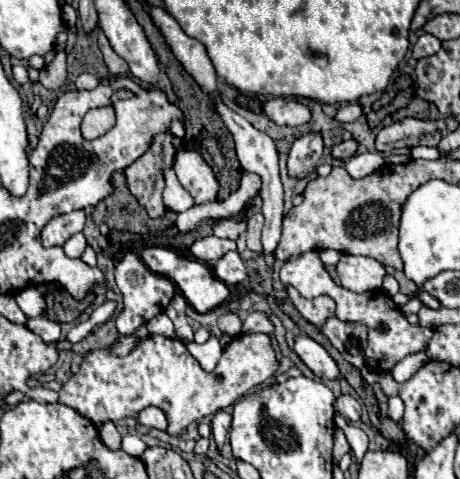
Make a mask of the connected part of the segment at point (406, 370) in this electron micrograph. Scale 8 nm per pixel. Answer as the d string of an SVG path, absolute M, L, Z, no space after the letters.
M418 352L418 354L410 354L406 356L402 362L398 362L394 368L392 368L392 376L396 382L406 382L422 364L426 364L426 354L424 352Z

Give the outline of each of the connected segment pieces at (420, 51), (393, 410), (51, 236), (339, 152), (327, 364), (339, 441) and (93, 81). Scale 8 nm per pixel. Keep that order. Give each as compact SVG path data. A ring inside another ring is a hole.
M420 34L418 36L418 40L416 40L416 44L412 46L412 54L414 54L414 58L418 60L418 58L426 58L426 56L432 56L432 54L436 54L440 50L440 40L436 38L436 36L432 36L432 34Z
M394 396L394 398L388 398L388 418L396 424L402 422L402 414L404 414L404 402Z
M74 210L68 214L60 214L56 218L52 218L44 230L40 232L40 242L44 248L50 246L62 246L72 234L80 232L84 228L86 222L86 214L84 210Z
M346 140L346 142L334 144L332 150L330 150L330 154L332 154L332 158L336 158L336 160L348 160L348 158L354 156L356 148L358 148L358 146L356 146L354 140Z
M300 334L294 338L294 346L292 350L300 356L300 360L322 380L334 380L340 378L340 370L336 366L336 362L330 358L330 354L318 344L314 342L310 336Z
M336 430L334 432L334 460L340 460L348 452L350 452L350 446L348 446L348 442L344 438L344 432Z
M84 72L84 74L80 74L80 76L76 78L76 82L74 82L74 84L76 84L76 88L78 88L78 90L92 90L92 88L96 88L96 86L100 84L100 80L98 80L96 76L92 76L92 74L86 74L86 72Z

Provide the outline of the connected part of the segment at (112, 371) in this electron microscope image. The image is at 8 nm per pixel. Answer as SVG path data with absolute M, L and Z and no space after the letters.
M240 334L236 336L226 348L224 354L216 366L214 372L204 372L200 364L194 360L194 356L186 350L186 346L180 340L172 340L166 336L146 336L144 340L138 340L136 346L128 352L128 356L116 356L110 348L92 350L84 356L78 374L72 374L66 384L60 388L60 402L78 410L82 416L92 420L94 424L100 422L116 422L121 418L136 417L146 406L156 406L166 412L168 418L168 434L180 434L188 424L196 422L196 418L204 418L210 414L216 414L218 410L224 410L232 406L240 396L244 396L250 388L262 384L266 378L274 376L278 368L278 362L274 358L274 350L270 344L270 338L266 334Z

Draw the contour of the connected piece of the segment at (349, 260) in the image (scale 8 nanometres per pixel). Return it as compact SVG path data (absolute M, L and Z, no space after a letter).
M342 254L336 270L340 284L352 292L380 290L382 278L386 274L386 268L378 260L366 256L350 256L350 254Z

